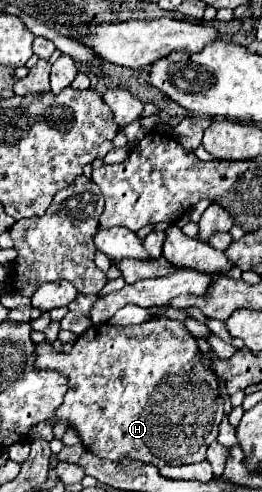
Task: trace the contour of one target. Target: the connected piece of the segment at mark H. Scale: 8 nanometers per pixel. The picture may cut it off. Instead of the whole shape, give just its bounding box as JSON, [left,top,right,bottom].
[31,316,223,468]

